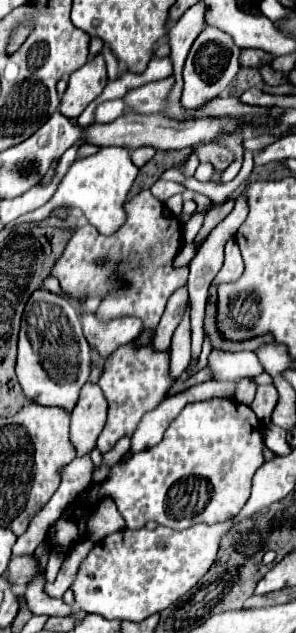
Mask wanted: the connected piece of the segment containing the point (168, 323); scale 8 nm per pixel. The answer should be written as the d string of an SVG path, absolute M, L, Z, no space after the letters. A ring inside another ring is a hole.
M182 286L168 298L166 310L162 314L162 320L158 324L156 338L154 338L156 348L168 348L170 346L170 338L172 338L176 326L180 324L184 312L186 312L186 306L188 306L188 288Z

